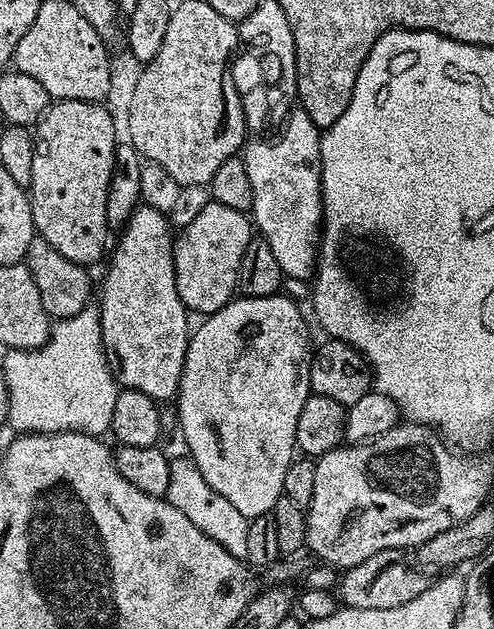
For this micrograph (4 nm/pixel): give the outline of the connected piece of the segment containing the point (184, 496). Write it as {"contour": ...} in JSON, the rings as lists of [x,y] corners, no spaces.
{"contour":[[[173,457],[170,460],[170,482],[168,484],[166,499],[172,503],[174,508],[185,513],[192,524],[197,525],[202,532],[205,532],[212,540],[217,540],[228,552],[236,557],[246,555],[246,532],[248,531],[247,519],[234,508],[230,500],[224,496],[219,496],[210,488],[206,480],[202,479],[202,474],[193,464],[191,457]]]}

